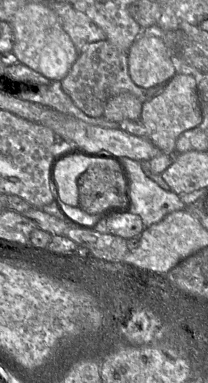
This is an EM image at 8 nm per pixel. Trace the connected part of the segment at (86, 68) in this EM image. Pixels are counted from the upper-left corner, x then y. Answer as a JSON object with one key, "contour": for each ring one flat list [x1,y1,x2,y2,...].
{"contour":[[108,40,88,44,79,54,66,76,61,80,62,90,74,104,90,117,101,117,107,101,120,93,131,93,142,103,153,98,166,86,163,83,150,88,136,85,128,70,128,52,119,51]]}

